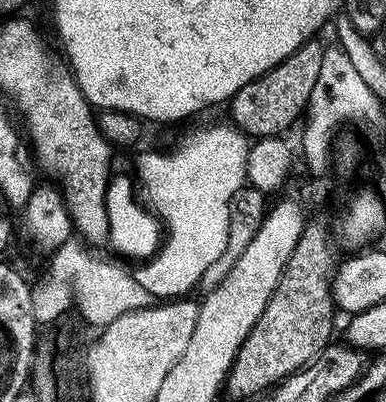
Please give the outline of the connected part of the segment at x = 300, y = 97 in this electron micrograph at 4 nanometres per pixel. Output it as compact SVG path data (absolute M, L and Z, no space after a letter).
M315 37L300 49L296 49L280 65L268 69L260 77L248 81L244 89L237 91L228 101L230 107L229 122L243 135L255 140L270 136L281 136L298 118L303 118L309 105L309 97L315 82L319 78L320 64L323 62L325 46L321 38Z

